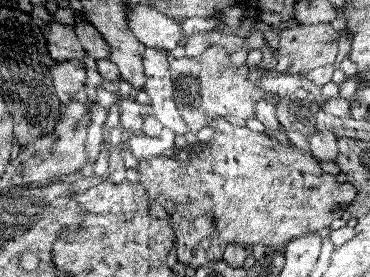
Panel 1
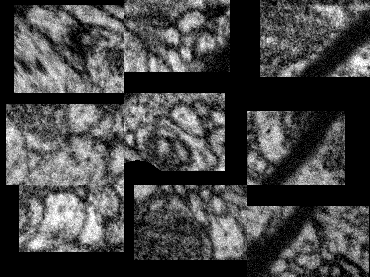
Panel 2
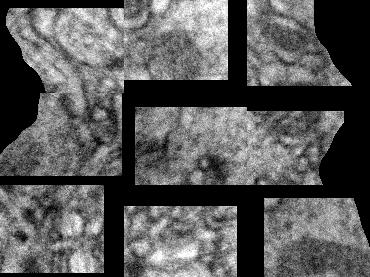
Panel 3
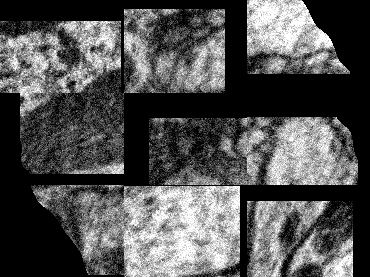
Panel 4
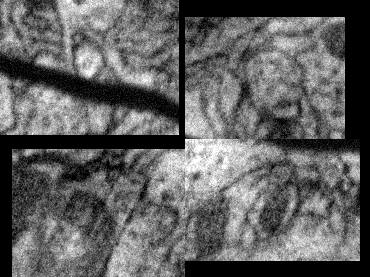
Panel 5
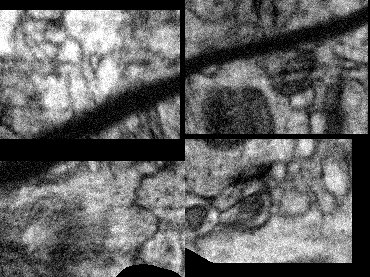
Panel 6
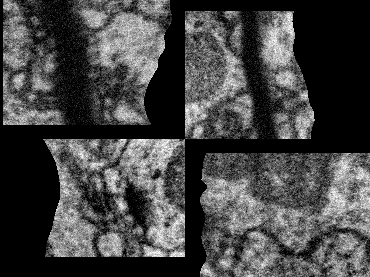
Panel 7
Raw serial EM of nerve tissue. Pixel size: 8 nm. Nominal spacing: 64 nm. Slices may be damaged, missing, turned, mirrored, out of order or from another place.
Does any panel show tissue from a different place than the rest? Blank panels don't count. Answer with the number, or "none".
4

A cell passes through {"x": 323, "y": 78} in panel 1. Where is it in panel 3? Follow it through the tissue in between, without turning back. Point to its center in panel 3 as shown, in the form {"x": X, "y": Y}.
{"x": 119, "y": 14}

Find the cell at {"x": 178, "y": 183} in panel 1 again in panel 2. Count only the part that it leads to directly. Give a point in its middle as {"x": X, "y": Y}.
{"x": 312, "y": 179}

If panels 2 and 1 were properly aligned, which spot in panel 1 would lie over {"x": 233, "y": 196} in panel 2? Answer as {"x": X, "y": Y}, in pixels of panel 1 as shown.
{"x": 77, "y": 13}

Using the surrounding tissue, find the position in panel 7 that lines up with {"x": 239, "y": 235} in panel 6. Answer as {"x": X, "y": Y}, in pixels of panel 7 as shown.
{"x": 74, "y": 195}

